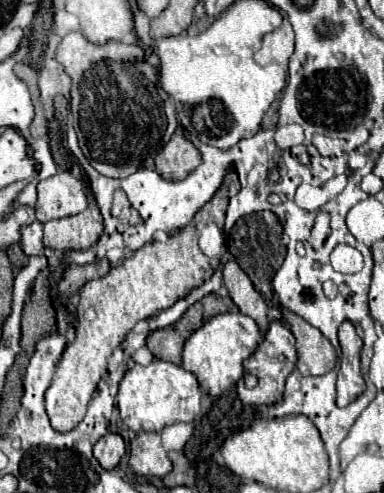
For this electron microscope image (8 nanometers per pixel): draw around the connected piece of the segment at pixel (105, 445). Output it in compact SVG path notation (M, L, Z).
M106 434L94 444L94 458L106 470L116 468L122 454L124 454L124 440L120 434Z

